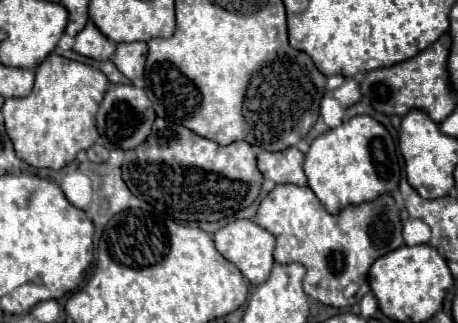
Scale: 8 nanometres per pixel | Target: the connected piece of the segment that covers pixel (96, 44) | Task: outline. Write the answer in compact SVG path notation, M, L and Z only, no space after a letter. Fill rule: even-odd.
M91 21L75 35L75 47L73 51L77 51L79 55L97 59L97 61L105 61L109 57L113 57L115 53L115 43L109 41Z

